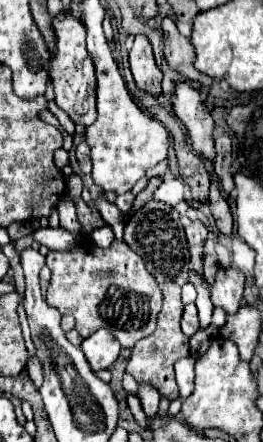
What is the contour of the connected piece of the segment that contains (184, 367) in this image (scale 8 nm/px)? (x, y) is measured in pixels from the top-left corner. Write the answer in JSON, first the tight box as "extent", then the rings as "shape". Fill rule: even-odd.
{"extent":[175,355,195,401],"shape":[[[191,355],[175,363],[177,385],[179,385],[179,399],[181,401],[191,395],[191,389],[193,389],[193,365],[195,365],[195,359]]]}

